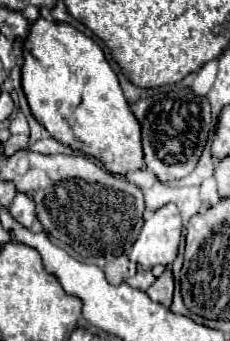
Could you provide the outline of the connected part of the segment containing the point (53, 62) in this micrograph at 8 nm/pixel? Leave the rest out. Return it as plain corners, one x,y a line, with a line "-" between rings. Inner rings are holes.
44,17
34,21
30,49
24,53
22,87
34,117
56,141
102,161
114,175
144,169
140,123
130,111
104,51
84,33
66,23
50,23

